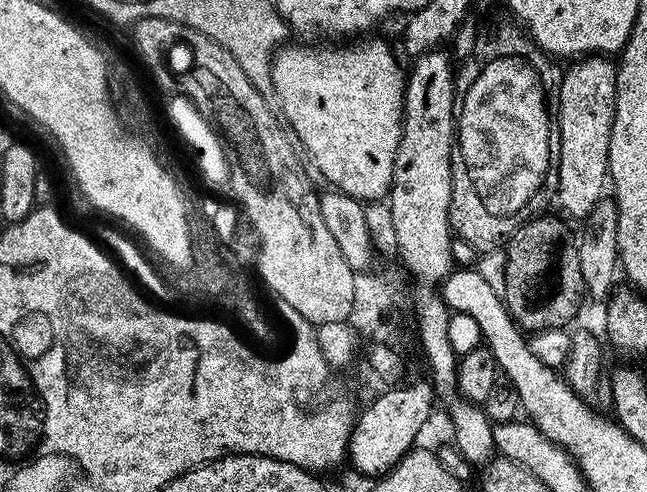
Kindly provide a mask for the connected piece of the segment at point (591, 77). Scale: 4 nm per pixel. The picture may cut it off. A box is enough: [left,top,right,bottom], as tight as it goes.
[554,54,617,222]

